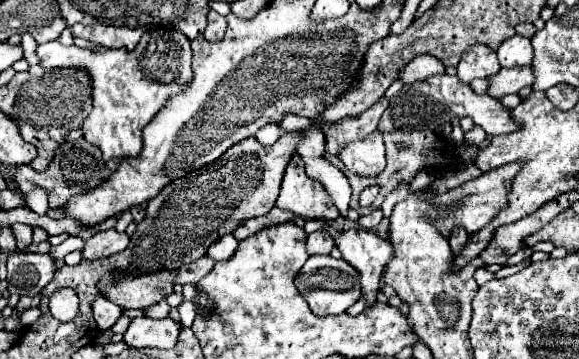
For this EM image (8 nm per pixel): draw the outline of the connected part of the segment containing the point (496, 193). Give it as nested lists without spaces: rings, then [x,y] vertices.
[[[521,161],[507,163],[507,165],[501,165],[501,167],[497,167],[489,173],[483,173],[481,177],[457,187],[457,189],[447,191],[445,195],[439,195],[437,201],[445,201],[445,203],[461,201],[461,209],[457,209],[457,213],[453,213],[453,217],[449,217],[449,221],[441,221],[441,229],[445,229],[445,235],[449,237],[449,233],[453,231],[455,225],[465,225],[465,229],[469,229],[469,233],[477,233],[479,229],[489,225],[497,217],[497,213],[501,209],[505,209],[507,197],[509,197],[509,191],[511,191],[511,183],[513,183],[513,179],[517,177],[519,171],[521,171]]]

